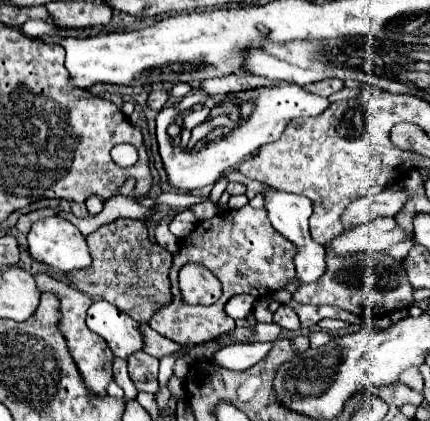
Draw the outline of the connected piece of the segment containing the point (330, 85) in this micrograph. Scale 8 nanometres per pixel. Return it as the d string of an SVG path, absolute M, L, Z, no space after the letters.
M329 78L329 80L321 80L321 82L305 86L307 92L317 94L317 96L331 96L333 92L337 92L341 88L343 88L343 80L339 80L339 78Z

